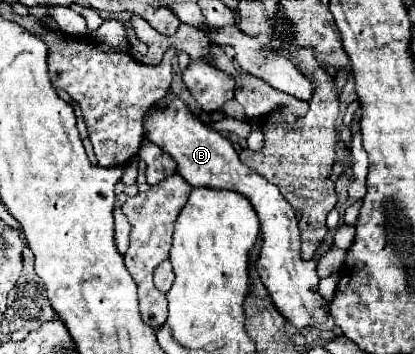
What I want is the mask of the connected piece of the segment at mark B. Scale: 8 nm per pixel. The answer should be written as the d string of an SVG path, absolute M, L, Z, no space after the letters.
M178 96L172 98L168 108L150 112L146 122L146 134L154 144L158 144L164 152L168 152L176 160L178 174L190 186L234 190L250 200L252 208L260 218L260 238L262 238L256 270L274 306L296 330L324 324L328 320L330 304L318 294L320 278L316 274L316 254L312 260L304 260L300 256L298 220L294 216L294 208L284 200L280 190L272 182L256 174L252 168L242 164L232 142L222 134L218 134L216 130L202 124Z

